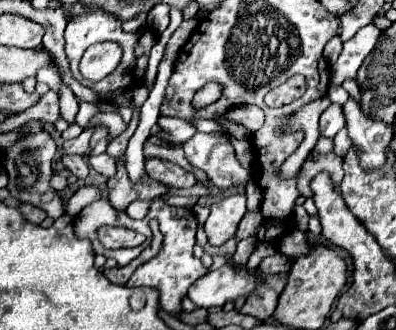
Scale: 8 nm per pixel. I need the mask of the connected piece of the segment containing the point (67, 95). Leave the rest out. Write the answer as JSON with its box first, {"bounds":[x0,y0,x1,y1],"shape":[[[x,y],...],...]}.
{"bounds":[59,85,79,125],"shape":[[[65,85],[61,87],[59,101],[61,101],[61,119],[65,119],[69,125],[75,123],[75,115],[79,111],[79,101],[75,95],[71,95],[71,89],[67,89]]]}

